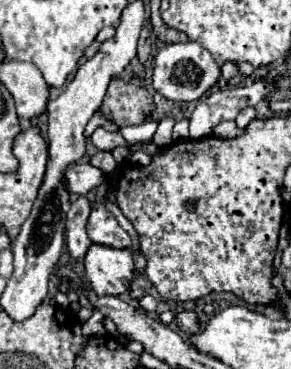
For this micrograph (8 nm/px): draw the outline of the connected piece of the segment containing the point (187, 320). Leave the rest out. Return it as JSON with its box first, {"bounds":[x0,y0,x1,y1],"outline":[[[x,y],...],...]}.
{"bounds":[174,310,200,334],"outline":[[[182,310],[176,314],[174,318],[176,326],[182,330],[182,332],[190,332],[190,334],[196,334],[200,332],[200,324],[198,324],[198,314],[194,310]]]}

